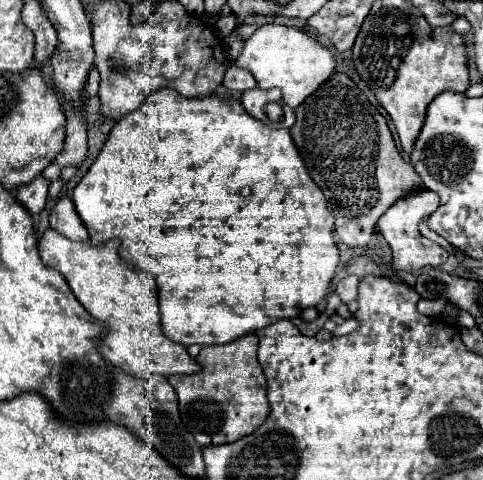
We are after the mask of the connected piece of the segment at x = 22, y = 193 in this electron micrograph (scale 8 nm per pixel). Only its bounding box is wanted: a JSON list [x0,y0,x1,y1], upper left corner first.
[16,176,48,214]

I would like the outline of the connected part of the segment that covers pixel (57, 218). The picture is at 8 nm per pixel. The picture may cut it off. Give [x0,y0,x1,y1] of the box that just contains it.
[50,196,88,242]

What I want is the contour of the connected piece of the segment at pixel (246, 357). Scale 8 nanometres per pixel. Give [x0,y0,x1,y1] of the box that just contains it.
[168,334,270,446]

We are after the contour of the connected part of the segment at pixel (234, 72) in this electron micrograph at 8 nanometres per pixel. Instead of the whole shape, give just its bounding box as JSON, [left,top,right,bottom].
[224,64,256,90]

